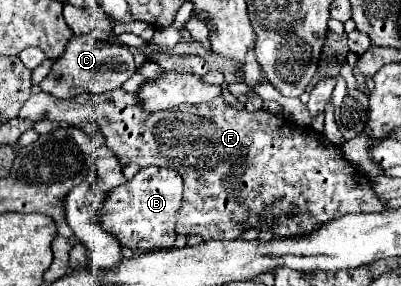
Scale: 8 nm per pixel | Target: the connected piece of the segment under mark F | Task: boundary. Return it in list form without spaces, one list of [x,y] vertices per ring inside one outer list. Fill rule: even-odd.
[[[124,88],[104,94],[82,94],[70,100],[38,92],[22,104],[18,118],[30,122],[66,122],[70,126],[78,126],[86,120],[98,122],[106,138],[106,146],[114,150],[126,178],[132,178],[140,168],[146,166],[174,168],[184,180],[184,202],[176,220],[176,232],[182,236],[200,234],[204,240],[234,240],[246,228],[270,228],[274,236],[294,236],[312,232],[320,224],[344,214],[384,210],[384,204],[380,204],[380,200],[376,198],[370,180],[362,172],[358,172],[344,158],[342,150],[326,140],[324,134],[300,128],[286,116],[274,116],[264,110],[238,110],[222,100],[222,96],[198,106],[174,106],[174,110],[146,114],[146,110],[138,106],[138,94],[126,92]]]

